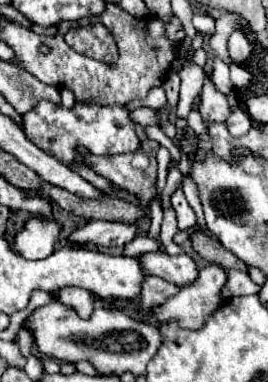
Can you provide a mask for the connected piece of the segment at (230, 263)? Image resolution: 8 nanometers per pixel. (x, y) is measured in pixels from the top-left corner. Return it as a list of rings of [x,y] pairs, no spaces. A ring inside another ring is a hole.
[[[195,226],[193,230],[189,230],[189,234],[191,234],[191,242],[193,242],[195,252],[197,252],[201,258],[205,258],[207,262],[219,264],[219,266],[223,266],[225,270],[237,268],[237,270],[247,272],[247,266],[245,266],[243,260],[239,260],[237,256],[233,256],[229,250],[221,248],[221,244],[219,244],[217,240],[205,236],[205,234],[201,232],[201,228]]]

